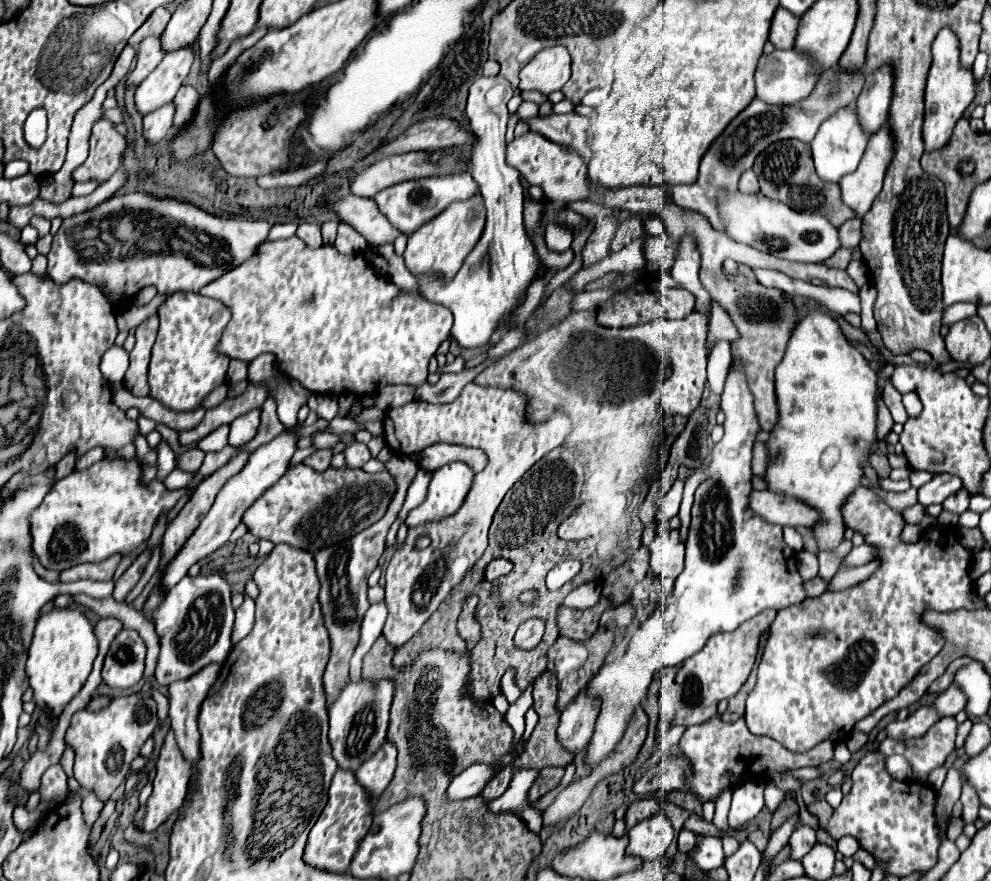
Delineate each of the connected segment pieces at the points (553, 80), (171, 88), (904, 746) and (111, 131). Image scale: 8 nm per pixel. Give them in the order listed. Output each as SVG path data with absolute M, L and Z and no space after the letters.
M566 48L540 50L520 72L520 90L556 92L570 78L570 56Z
M184 46L180 50L168 52L164 60L154 68L154 72L138 86L136 90L136 108L140 114L148 114L160 104L168 104L174 100L178 88L190 72L194 62L194 48Z
M942 718L938 724L934 724L932 730L928 730L920 738L912 740L894 740L886 738L880 744L880 752L884 756L902 754L914 768L914 780L916 782L928 782L928 774L942 766L948 754L954 750L954 738L956 738L956 720L954 718Z
M100 118L92 126L89 143L89 155L84 164L84 171L72 174L72 180L86 182L96 178L100 182L106 182L122 166L126 140L116 132L110 120Z

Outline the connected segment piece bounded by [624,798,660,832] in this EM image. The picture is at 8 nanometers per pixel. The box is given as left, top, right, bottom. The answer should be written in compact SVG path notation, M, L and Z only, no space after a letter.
M636 800L636 802L632 802L630 804L630 808L628 808L628 812L626 812L626 832L632 828L632 826L636 826L638 822L642 822L642 820L646 820L646 818L650 818L652 814L658 814L660 812L660 804L656 802L656 800Z

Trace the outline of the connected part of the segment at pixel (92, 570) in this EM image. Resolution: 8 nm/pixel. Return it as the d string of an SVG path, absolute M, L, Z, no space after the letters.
M112 554L110 558L102 560L100 564L78 564L72 568L66 568L60 572L60 582L76 582L76 580L112 580L118 562L120 562L120 554Z

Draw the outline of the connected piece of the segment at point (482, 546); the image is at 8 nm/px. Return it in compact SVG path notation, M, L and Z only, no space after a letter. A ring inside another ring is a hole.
M470 382L452 404L426 404L414 400L386 412L384 438L394 452L418 452L418 446L448 442L480 448L488 456L486 468L474 476L462 506L444 520L408 528L404 544L396 548L386 568L388 618L382 634L394 648L408 642L420 630L424 620L436 612L448 592L460 584L468 568L472 568L484 554L488 546L488 528L504 494L572 432L572 420L562 410L556 410L546 422L528 422L526 406L528 398L518 390L502 390ZM422 534L428 534L432 544L426 550L414 552L414 540Z

